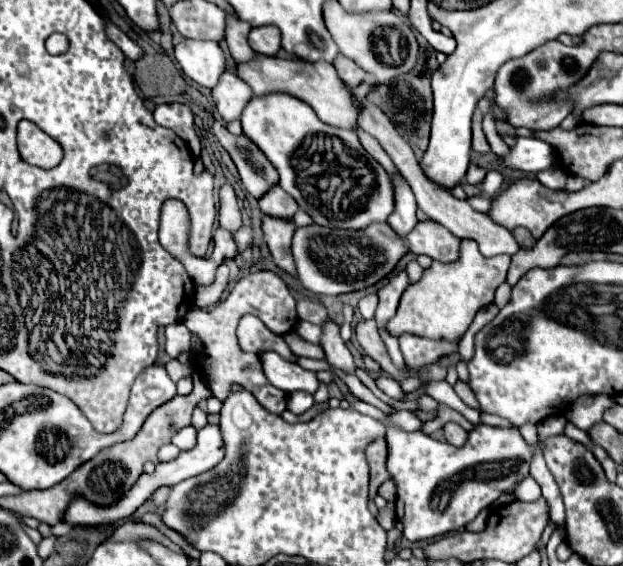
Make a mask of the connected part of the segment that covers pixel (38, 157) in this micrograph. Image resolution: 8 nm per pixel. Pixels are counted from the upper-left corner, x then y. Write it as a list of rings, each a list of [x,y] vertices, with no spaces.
[[[29,120],[19,122],[19,126],[17,126],[17,144],[19,144],[21,156],[29,164],[39,166],[39,168],[53,168],[63,158],[61,146]]]

